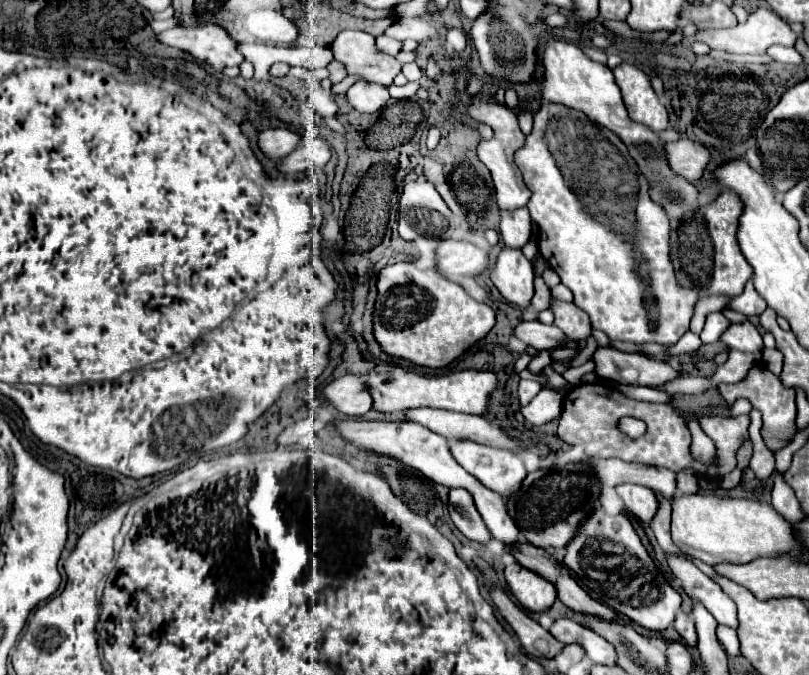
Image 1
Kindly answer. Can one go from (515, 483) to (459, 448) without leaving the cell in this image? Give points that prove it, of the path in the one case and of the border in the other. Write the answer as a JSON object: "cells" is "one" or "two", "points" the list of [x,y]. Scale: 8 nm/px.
{"cells":"one","points":[[517,476],[492,454]]}

